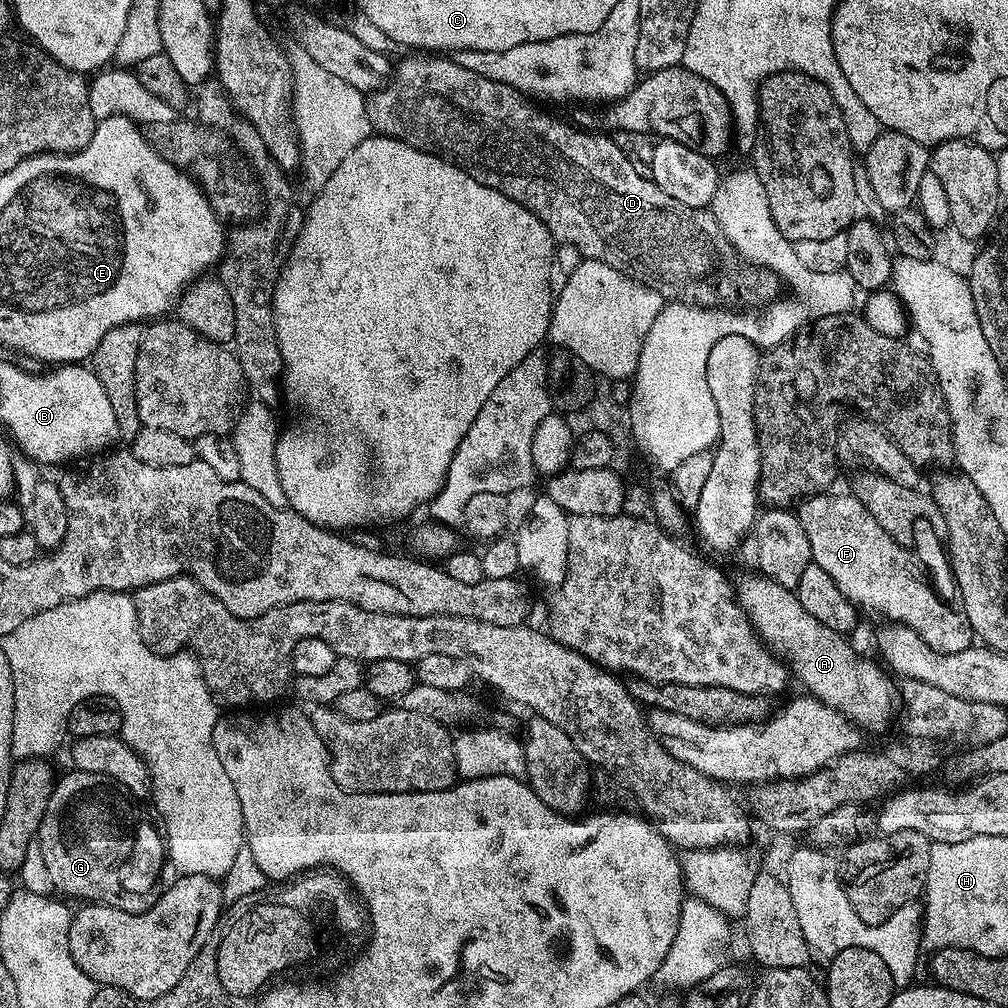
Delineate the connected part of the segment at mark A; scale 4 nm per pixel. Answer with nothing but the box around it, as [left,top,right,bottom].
[734,575,898,729]

